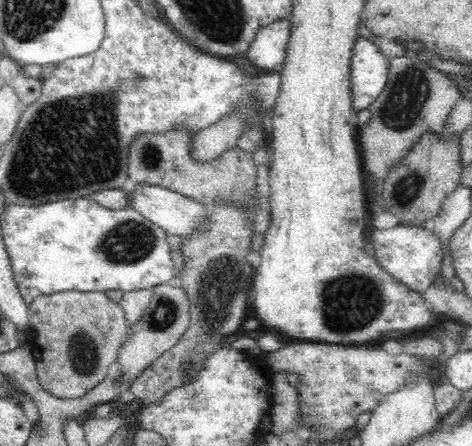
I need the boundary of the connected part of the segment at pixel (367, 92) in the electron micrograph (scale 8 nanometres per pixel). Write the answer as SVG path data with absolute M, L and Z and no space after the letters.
M357 36L350 56L352 110L368 109L382 94L388 80L389 64L372 40Z

